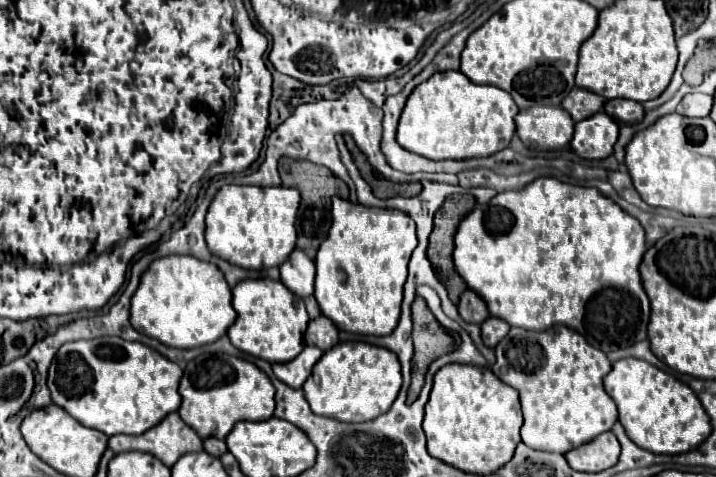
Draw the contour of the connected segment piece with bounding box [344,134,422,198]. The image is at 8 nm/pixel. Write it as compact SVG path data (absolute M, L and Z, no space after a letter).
M344 134L344 142L362 174L362 178L372 186L372 192L378 196L378 198L392 198L392 196L418 196L420 190L422 190L422 184L420 182L414 182L414 184L394 184L390 180L386 180L382 174L378 174L366 160L366 156L358 150L358 146L354 144L352 136L350 134Z

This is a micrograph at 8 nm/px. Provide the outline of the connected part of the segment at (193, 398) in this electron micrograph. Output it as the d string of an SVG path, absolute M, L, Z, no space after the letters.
M202 354L188 362L184 376L180 380L180 396L182 404L178 414L188 426L192 426L198 432L200 438L216 436L224 440L238 420L268 420L274 414L274 386L268 380L268 376L252 362L228 354Z

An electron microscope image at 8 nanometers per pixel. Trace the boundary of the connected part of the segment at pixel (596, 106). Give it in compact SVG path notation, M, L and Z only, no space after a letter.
M574 88L564 100L562 100L562 108L570 112L570 116L574 118L574 122L580 122L584 118L590 118L592 114L600 112L604 108L604 98L600 98L598 94L590 92L590 90L582 90L582 88Z

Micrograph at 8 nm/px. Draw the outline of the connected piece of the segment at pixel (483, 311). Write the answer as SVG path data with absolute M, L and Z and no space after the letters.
M466 290L462 294L462 298L458 302L458 312L460 312L460 316L462 316L464 322L478 324L478 326L490 316L484 300L476 292L472 292L472 290Z

